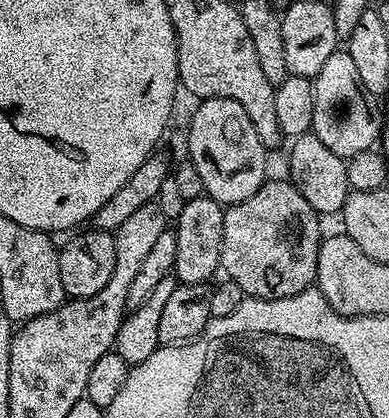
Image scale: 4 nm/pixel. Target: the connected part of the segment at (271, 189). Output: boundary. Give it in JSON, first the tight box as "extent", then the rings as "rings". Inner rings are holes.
{"extent":[222,180,321,298],"rings":[[[290,180],[264,182],[249,200],[235,202],[223,211],[222,273],[249,298],[288,298],[312,289],[321,241],[319,222],[320,215]]]}

